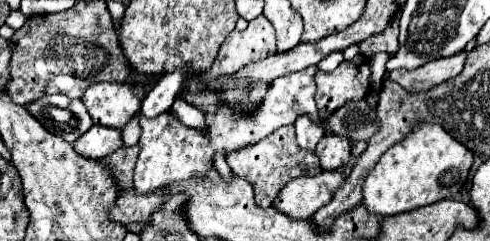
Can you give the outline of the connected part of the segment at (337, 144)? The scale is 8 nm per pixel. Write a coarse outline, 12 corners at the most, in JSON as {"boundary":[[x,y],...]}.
{"boundary":[[338,135],[320,139],[314,151],[324,171],[350,161],[350,141]]}

